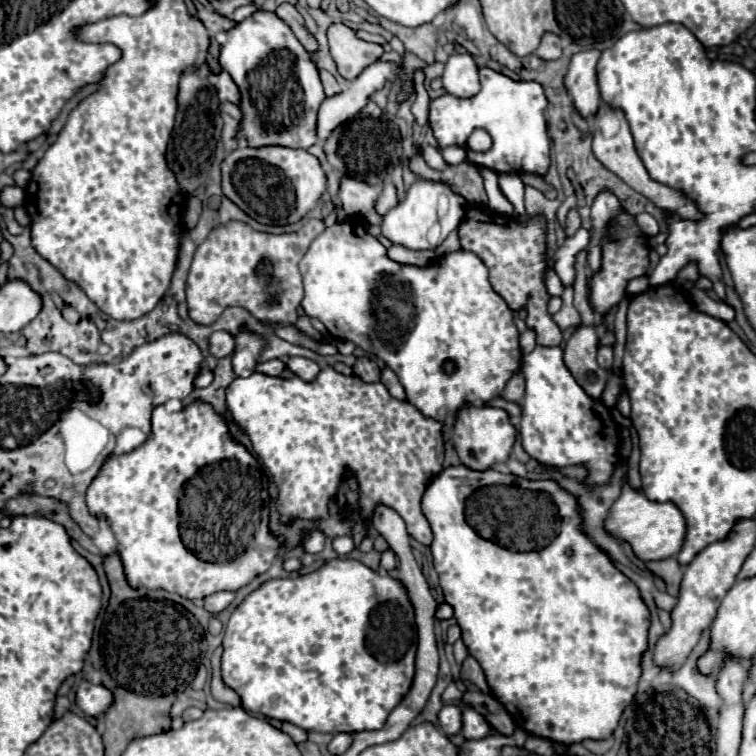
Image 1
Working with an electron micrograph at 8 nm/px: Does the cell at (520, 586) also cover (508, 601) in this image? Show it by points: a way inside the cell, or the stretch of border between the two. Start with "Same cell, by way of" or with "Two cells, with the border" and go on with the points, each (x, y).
Same cell, by way of (509, 590)

